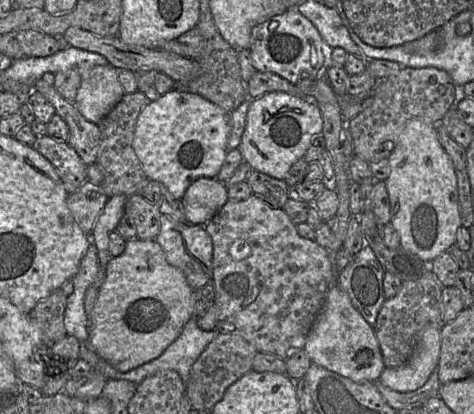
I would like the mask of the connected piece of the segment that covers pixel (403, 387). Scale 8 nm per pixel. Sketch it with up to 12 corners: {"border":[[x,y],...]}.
{"border":[[440,325],[421,333],[409,361],[385,367],[398,392],[422,387],[438,365]]}

